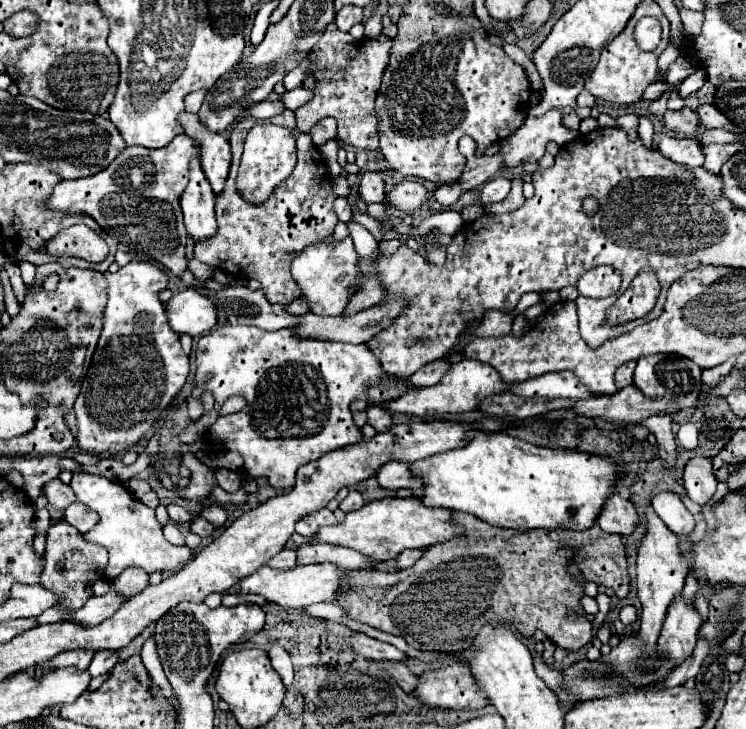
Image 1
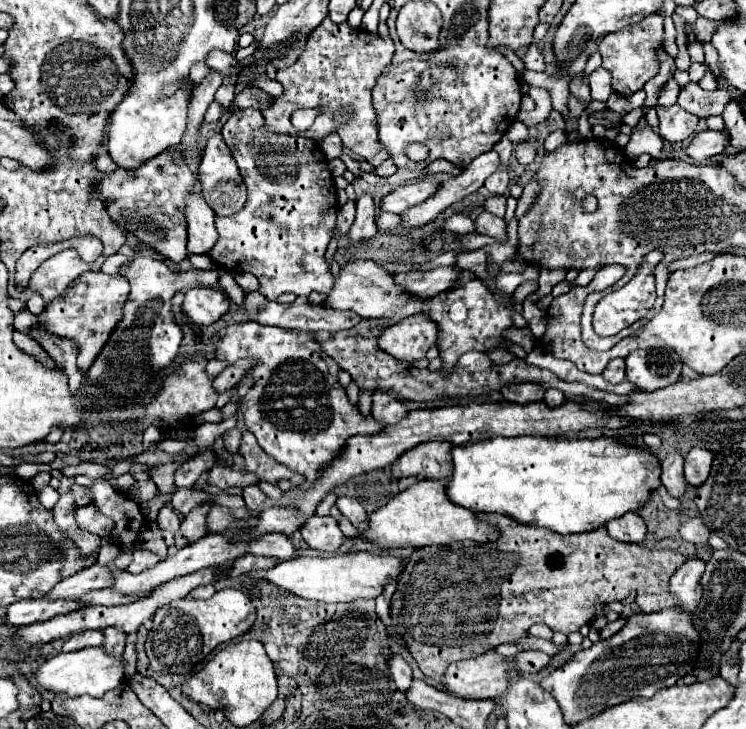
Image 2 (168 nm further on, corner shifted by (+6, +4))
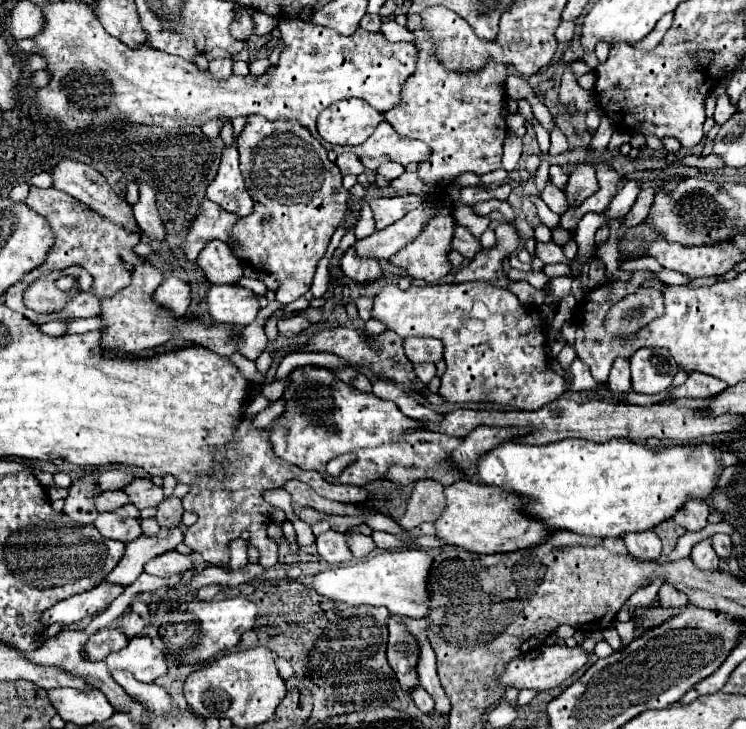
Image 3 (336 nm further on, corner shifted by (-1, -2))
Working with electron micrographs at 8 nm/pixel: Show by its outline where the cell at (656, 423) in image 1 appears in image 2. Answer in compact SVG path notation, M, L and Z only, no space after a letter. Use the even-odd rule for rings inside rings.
M669 452L661 462L661 482L667 488L669 496L681 498L687 490L687 482L683 476L683 456L679 452Z

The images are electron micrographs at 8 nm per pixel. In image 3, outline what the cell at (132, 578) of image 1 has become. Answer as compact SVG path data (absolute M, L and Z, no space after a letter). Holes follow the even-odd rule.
M170 550L170 552L164 552L156 558L152 558L146 566L144 566L144 572L146 574L152 574L152 576L172 576L176 572L186 572L192 568L192 560L188 556L182 556L178 554L176 550Z

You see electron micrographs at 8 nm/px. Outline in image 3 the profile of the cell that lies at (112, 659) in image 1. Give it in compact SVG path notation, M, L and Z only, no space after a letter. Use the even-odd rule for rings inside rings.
M126 612L122 618L124 618L124 620L122 620L122 624L120 624L120 630L122 630L122 634L126 634L126 638L134 638L136 634L142 632L144 622L142 622L142 618L140 618L138 614Z

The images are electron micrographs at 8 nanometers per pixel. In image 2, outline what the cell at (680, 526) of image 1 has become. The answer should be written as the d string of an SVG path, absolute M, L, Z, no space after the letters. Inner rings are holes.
M693 518L693 520L685 522L685 524L679 528L679 532L681 532L681 536L683 536L687 542L693 542L695 546L707 544L707 542L709 542L709 536L711 536L709 528L703 524L701 518Z

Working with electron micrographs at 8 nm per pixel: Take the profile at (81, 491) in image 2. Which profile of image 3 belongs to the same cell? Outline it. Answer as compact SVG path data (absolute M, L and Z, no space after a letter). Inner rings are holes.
M114 490L114 492L102 492L98 496L94 496L94 504L98 512L114 512L120 506L128 504L130 498L124 490Z

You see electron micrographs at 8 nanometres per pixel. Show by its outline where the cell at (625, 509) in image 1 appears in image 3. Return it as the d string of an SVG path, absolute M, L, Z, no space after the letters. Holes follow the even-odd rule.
M652 530L630 532L630 534L624 534L622 538L632 556L642 558L642 560L658 560L660 558L662 544L660 544L660 538Z

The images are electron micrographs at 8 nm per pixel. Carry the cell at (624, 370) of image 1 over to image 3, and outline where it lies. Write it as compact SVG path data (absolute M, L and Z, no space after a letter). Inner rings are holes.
M616 360L614 362L606 386L616 394L630 390L630 364L628 364L628 360Z

